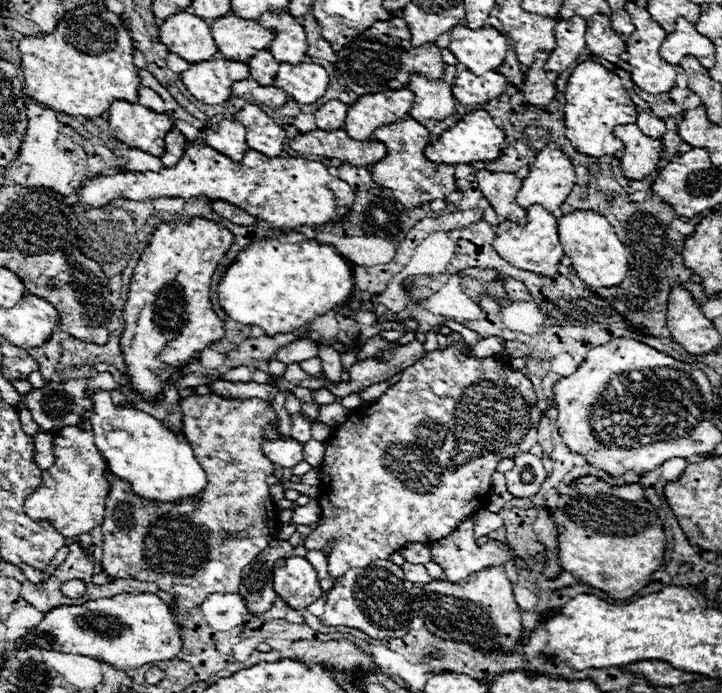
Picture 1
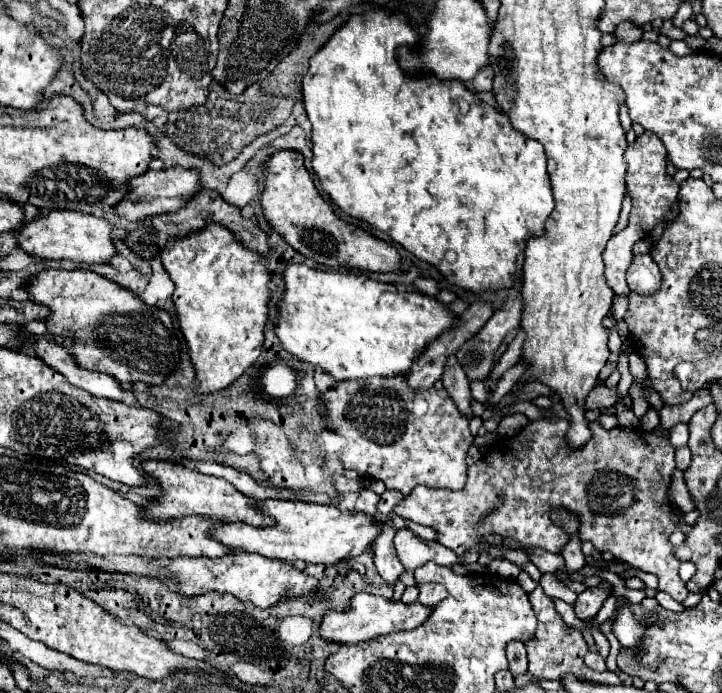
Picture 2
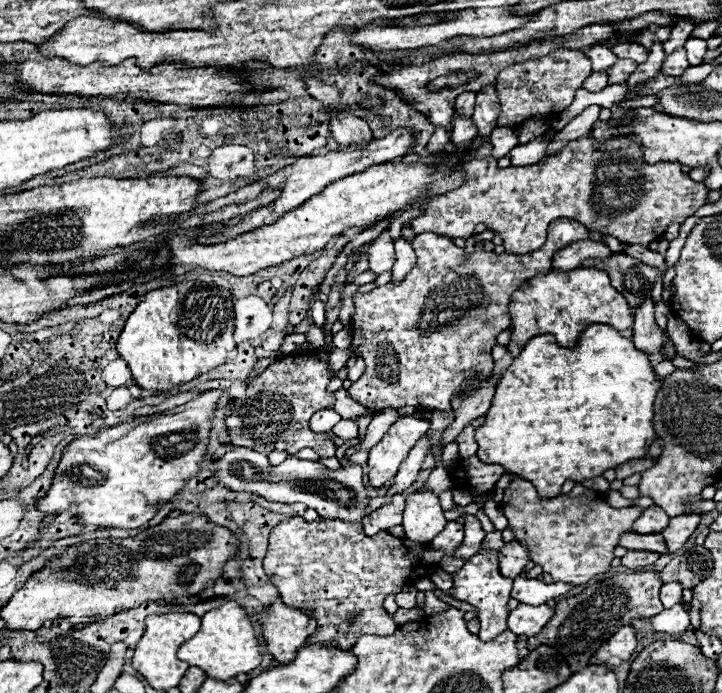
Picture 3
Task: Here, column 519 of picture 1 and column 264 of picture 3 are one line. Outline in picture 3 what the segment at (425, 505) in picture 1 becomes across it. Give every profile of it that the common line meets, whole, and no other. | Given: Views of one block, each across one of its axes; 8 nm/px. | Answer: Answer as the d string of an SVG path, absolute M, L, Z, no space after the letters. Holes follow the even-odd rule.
M326 332L326 344L316 350L292 352L270 364L260 376L246 388L246 398L236 400L230 416L226 416L226 430L234 446L256 448L256 452L270 454L272 450L284 450L296 454L302 448L312 448L320 458L336 456L334 442L326 442L324 436L310 430L308 422L314 412L334 406L334 392L328 392L332 372L328 368L330 350L334 348L332 336Z

